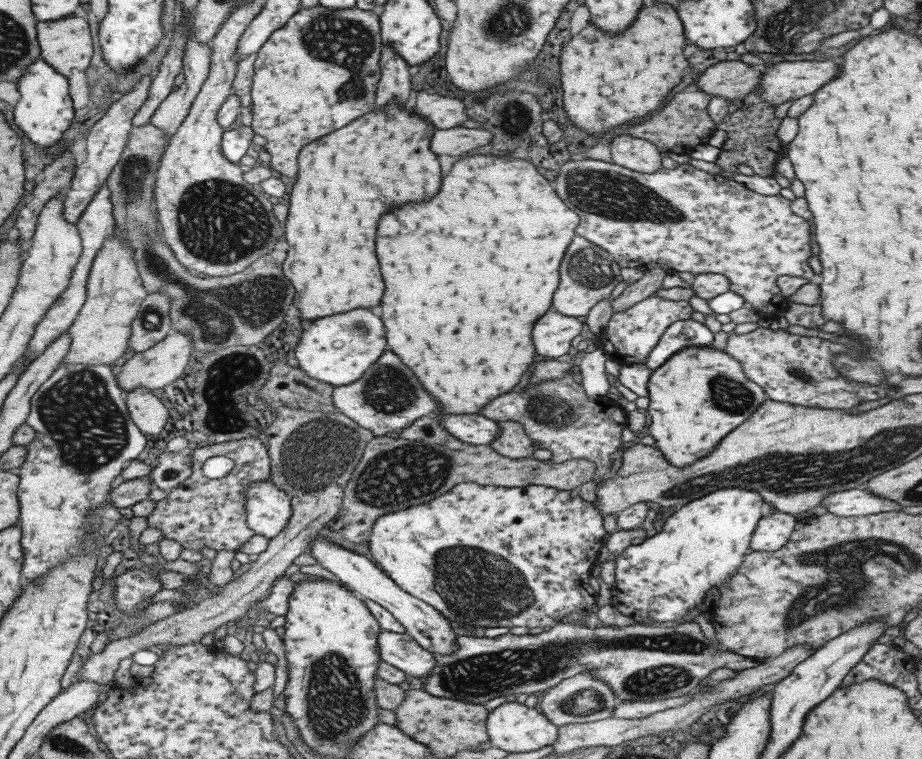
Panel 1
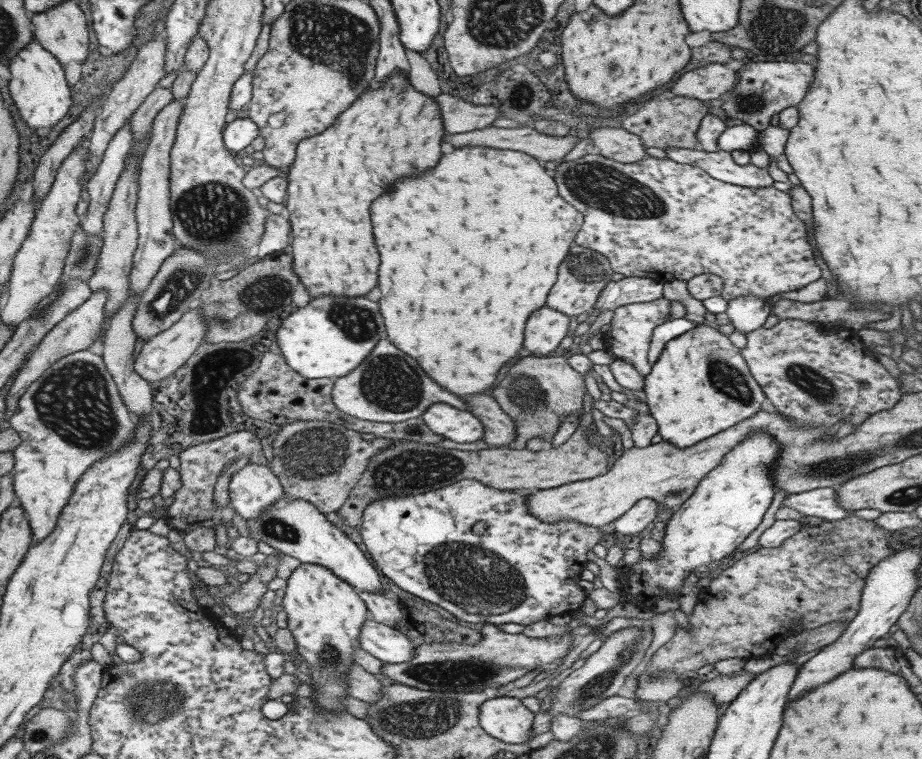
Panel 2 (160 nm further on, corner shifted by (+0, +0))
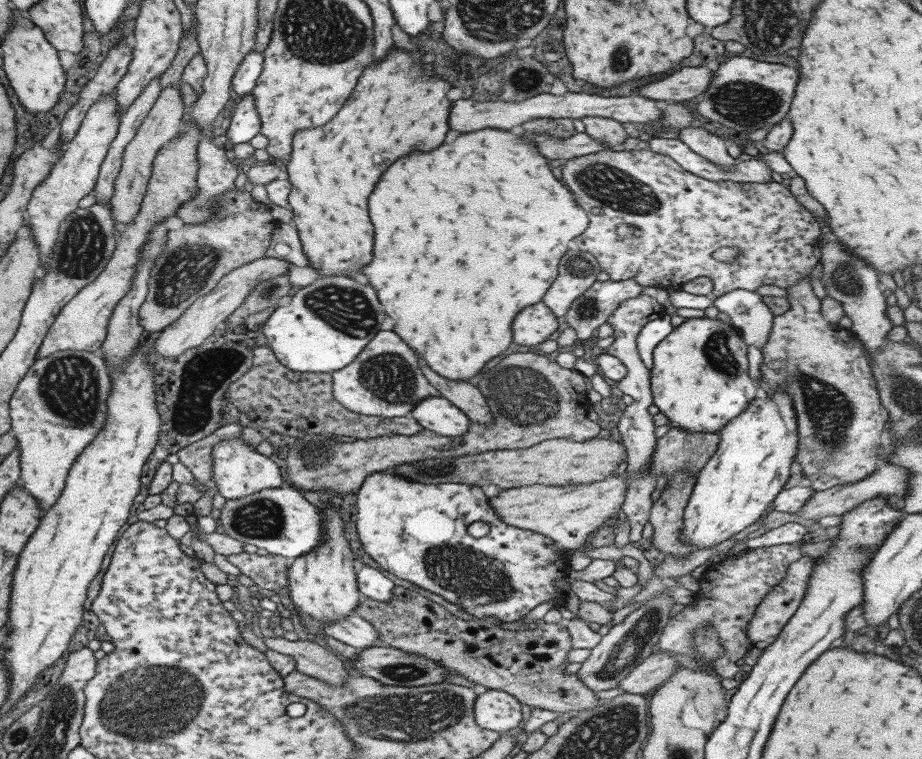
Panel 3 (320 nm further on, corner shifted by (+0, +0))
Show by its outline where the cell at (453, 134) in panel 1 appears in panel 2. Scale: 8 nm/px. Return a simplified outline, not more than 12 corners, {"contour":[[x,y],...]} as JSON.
{"contour":[[531,126],[445,134],[453,148],[519,150],[537,160],[564,157],[577,136],[548,136]]}

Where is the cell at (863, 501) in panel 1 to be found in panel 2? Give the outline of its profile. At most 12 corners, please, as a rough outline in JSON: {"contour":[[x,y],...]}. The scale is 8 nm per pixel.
{"contour":[[833,487],[787,495],[781,506],[834,521],[853,510],[836,502]]}

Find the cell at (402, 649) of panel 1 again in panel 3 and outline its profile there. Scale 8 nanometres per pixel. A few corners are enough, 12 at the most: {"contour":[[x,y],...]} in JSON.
{"contour":[[349,614],[323,635],[359,650],[375,646],[368,621]]}

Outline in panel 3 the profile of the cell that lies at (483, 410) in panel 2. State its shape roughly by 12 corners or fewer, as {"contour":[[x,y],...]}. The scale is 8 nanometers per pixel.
{"contour":[[419,356],[425,380],[470,421],[491,422],[488,402],[476,386],[437,376]]}

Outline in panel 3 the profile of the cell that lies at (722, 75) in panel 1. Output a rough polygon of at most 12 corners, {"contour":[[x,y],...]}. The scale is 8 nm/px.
{"contour":[[680,68],[639,86],[661,103],[687,101],[707,90],[713,69]]}

